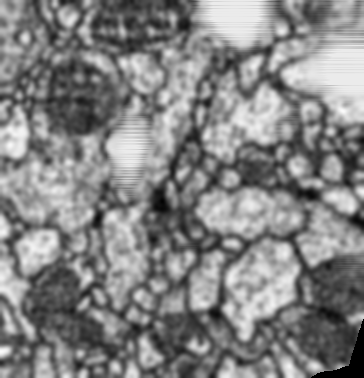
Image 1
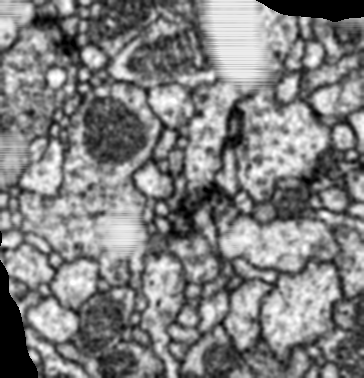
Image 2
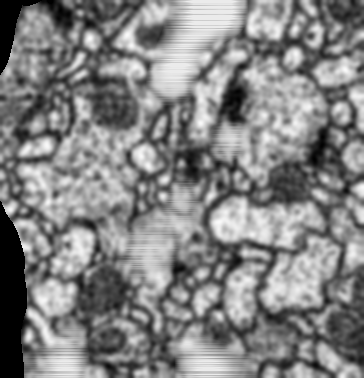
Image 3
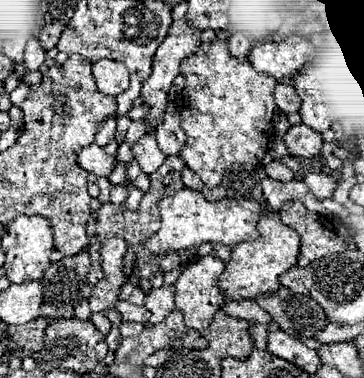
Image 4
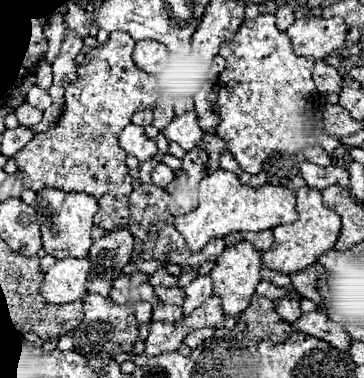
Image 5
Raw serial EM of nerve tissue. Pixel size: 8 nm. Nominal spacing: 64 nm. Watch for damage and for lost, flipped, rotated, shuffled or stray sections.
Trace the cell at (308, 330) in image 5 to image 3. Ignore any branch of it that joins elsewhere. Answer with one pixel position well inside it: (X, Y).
(350, 373)

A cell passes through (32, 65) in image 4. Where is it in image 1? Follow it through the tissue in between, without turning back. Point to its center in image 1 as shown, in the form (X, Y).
(68, 16)

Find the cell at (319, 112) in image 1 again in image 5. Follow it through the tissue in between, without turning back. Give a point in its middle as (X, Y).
(328, 80)

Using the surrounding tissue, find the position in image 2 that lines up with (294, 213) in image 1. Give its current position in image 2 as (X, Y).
(331, 241)

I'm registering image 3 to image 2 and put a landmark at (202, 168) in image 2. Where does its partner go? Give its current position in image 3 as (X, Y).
(201, 145)

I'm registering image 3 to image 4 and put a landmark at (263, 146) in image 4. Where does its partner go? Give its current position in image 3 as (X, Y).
(313, 153)

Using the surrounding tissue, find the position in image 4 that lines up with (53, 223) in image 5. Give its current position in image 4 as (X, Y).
(13, 241)

